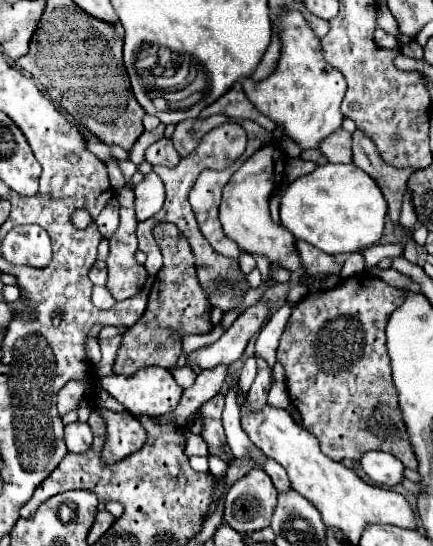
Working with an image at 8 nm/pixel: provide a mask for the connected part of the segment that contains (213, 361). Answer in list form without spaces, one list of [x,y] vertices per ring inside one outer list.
[[[259,301],[257,305],[249,307],[237,321],[223,333],[223,337],[207,347],[201,347],[189,353],[189,365],[197,363],[201,369],[211,369],[215,365],[231,365],[233,361],[241,359],[247,341],[261,329],[261,325],[269,317],[267,301]]]

